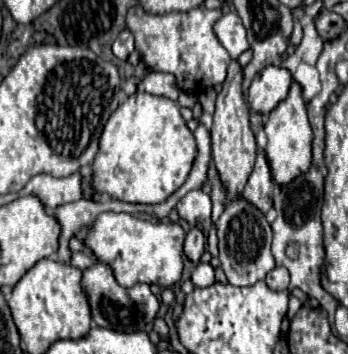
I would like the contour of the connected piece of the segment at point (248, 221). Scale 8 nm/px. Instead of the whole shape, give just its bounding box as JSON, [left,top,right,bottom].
[216,196,276,286]

